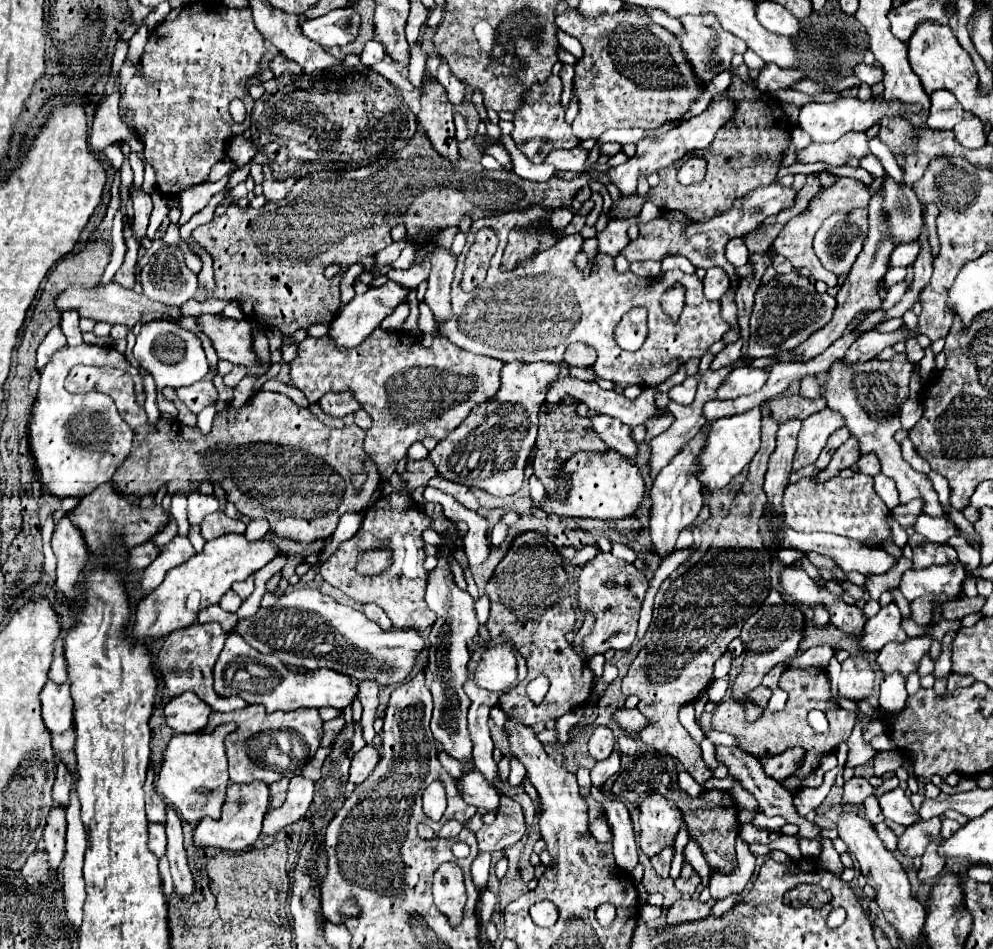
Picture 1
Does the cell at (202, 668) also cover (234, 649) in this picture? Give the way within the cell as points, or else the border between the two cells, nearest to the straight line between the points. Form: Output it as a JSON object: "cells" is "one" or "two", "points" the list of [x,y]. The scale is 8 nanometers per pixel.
{"cells":"two","points":[[227,634],[224,648],[218,657],[216,666],[213,668],[213,688],[223,698],[238,695],[244,701],[249,701],[249,704]]}

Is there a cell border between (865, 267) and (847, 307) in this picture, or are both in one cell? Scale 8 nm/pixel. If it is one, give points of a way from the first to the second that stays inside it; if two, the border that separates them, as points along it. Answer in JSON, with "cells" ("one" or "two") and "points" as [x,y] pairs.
{"cells":"one","points":[[862,287]]}

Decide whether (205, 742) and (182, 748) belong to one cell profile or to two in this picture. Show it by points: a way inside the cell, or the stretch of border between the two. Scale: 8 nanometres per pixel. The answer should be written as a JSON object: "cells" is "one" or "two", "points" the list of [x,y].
{"cells":"one","points":[[193,746]]}

